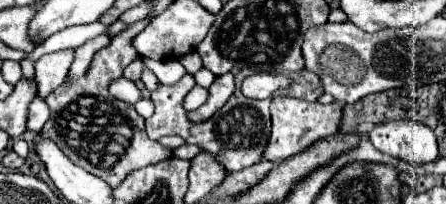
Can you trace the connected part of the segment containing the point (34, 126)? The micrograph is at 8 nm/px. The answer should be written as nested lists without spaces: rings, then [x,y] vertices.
[[[33,101],[29,105],[29,121],[27,121],[27,131],[41,131],[43,123],[49,119],[49,107],[45,101]]]

